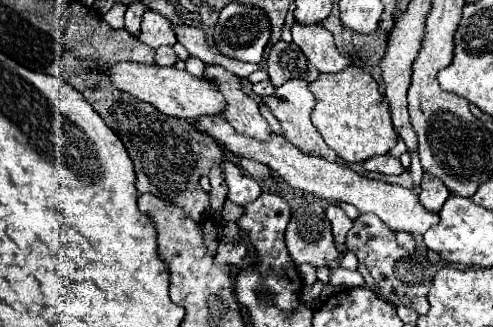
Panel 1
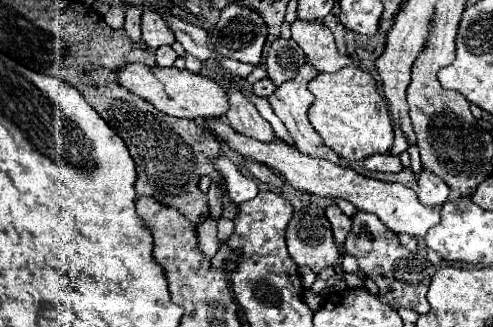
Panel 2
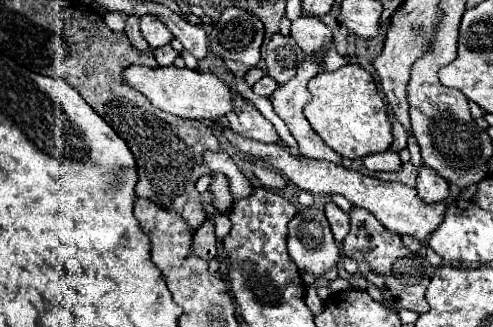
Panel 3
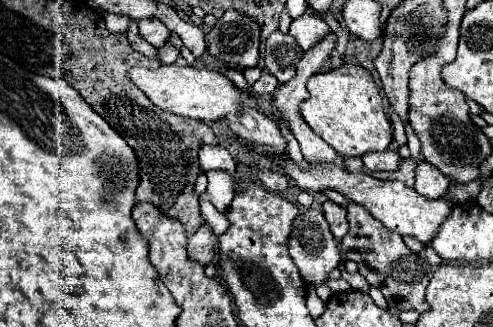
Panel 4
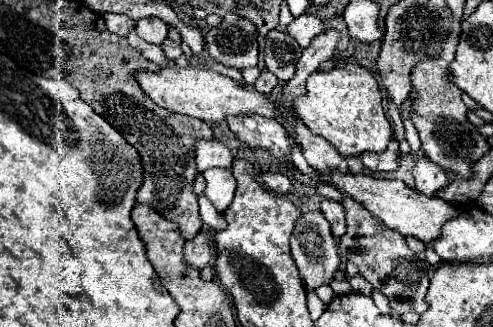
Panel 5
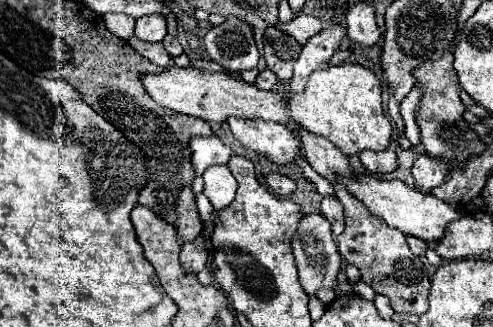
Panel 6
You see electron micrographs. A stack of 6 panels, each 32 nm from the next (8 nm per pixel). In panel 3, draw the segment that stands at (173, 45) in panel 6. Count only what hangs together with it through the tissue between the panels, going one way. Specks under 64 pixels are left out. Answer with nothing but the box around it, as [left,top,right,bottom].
[154,44,178,66]

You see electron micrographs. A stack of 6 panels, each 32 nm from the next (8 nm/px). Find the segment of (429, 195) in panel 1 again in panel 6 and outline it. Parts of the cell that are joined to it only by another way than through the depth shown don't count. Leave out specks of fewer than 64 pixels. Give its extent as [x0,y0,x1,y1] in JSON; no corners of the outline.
[412,152,448,192]

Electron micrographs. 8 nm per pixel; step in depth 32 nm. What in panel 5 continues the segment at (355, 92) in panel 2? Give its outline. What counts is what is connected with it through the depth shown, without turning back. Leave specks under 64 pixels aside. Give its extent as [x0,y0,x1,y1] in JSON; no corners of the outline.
[292,64,392,158]

